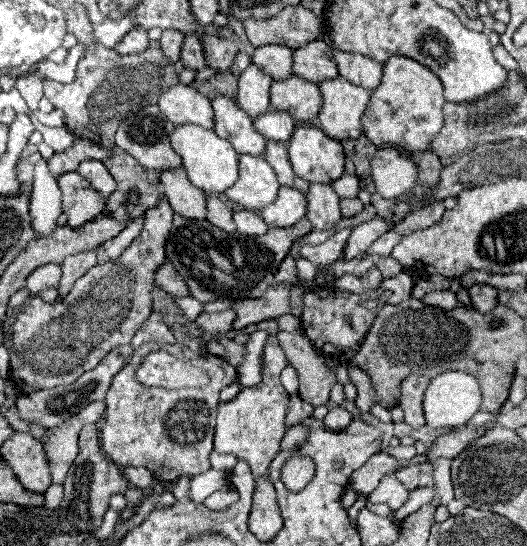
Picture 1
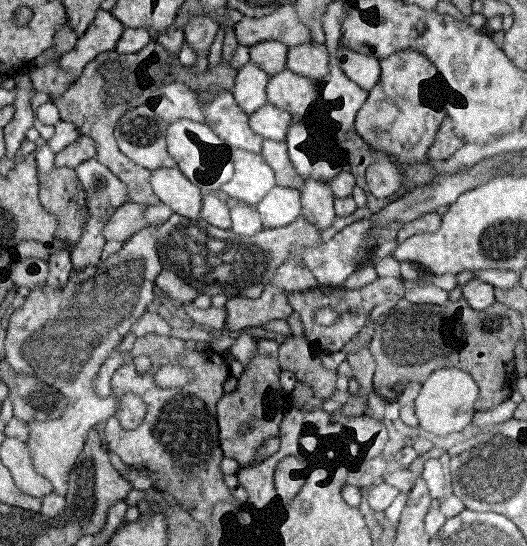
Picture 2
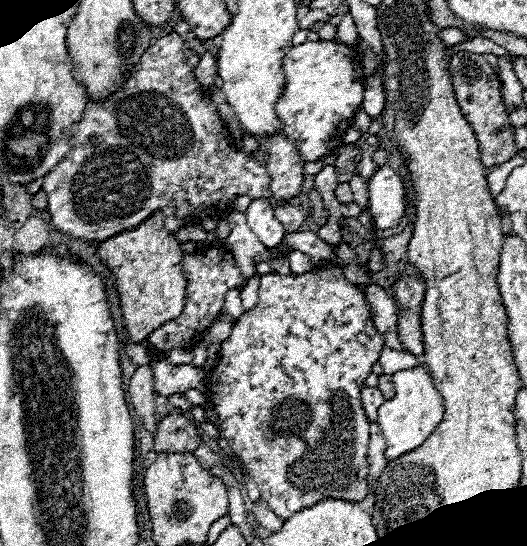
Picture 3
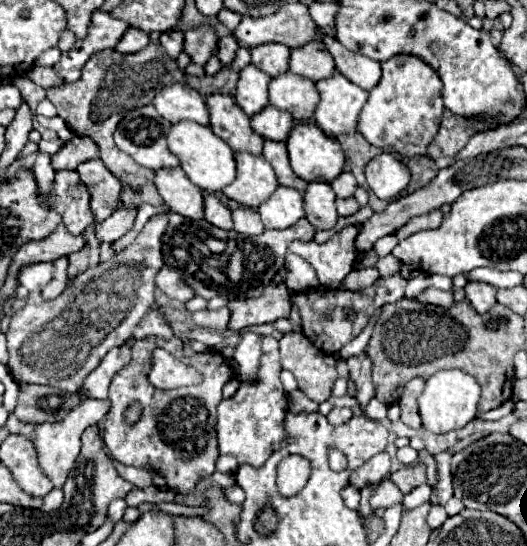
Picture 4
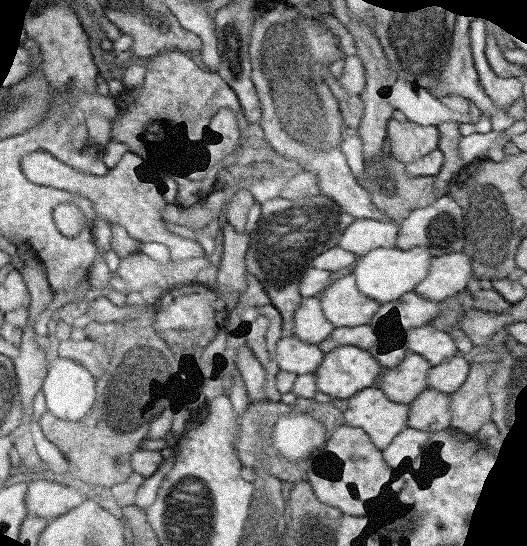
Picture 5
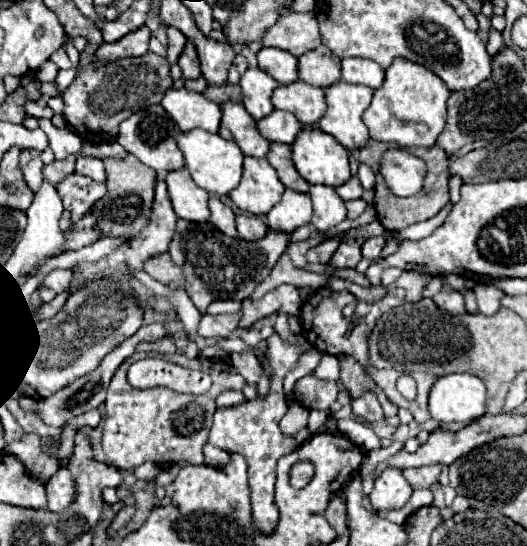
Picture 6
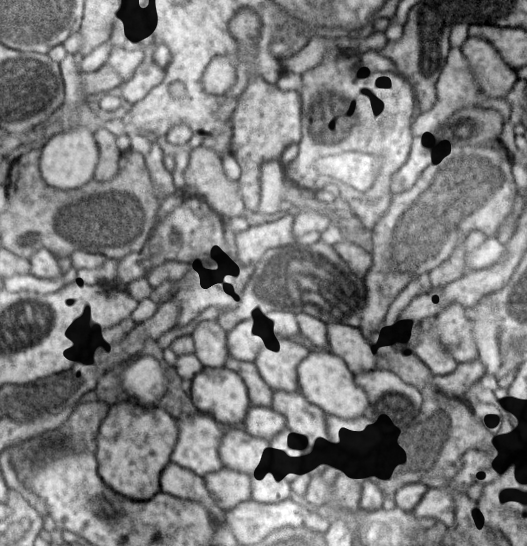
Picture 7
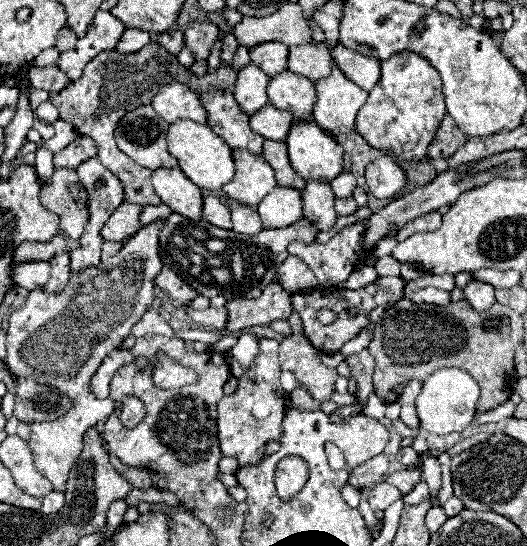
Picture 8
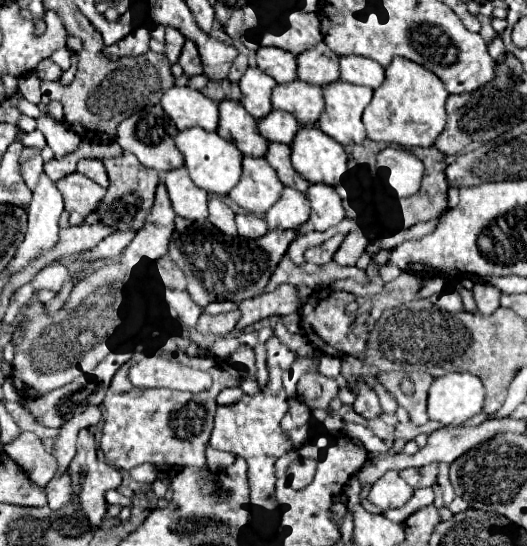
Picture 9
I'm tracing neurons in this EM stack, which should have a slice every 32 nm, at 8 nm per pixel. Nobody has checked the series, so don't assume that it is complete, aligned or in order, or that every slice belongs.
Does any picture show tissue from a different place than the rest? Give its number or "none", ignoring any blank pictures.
3

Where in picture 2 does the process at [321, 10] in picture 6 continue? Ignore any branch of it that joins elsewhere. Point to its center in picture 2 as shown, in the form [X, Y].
[486, 96]

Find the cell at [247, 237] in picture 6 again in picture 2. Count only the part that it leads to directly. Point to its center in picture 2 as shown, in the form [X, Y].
[246, 220]

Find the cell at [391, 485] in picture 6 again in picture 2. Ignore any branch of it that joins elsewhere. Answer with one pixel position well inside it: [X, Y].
[382, 495]

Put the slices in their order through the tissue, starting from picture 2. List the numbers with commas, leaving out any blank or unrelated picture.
2, 8, 4, 7, 1, 5, 9, 6

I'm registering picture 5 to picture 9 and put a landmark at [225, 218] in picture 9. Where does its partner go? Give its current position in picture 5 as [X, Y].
[330, 262]

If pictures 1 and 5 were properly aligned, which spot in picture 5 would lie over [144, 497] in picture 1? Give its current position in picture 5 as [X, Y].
[113, 69]

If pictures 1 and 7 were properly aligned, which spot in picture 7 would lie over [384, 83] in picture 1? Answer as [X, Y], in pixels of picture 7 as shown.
[156, 471]

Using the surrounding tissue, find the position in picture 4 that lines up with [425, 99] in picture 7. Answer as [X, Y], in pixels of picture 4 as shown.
[91, 436]

